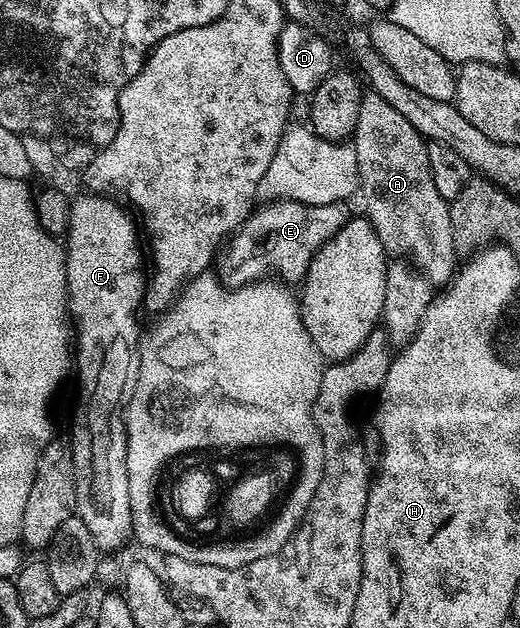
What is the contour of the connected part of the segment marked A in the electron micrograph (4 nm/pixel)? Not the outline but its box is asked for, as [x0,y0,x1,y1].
[352,92,456,284]

